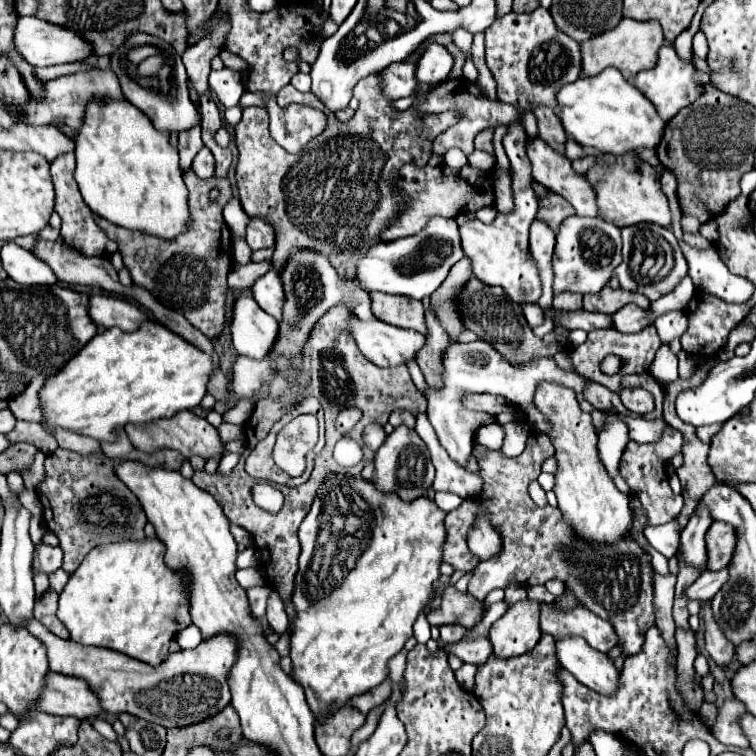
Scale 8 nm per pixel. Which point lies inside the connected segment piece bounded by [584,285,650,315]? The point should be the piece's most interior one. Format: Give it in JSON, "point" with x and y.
{"point":[608,301]}

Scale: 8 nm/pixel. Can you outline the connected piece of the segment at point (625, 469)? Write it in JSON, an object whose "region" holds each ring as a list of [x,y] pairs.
{"region":[[[668,427],[666,433],[662,435],[662,439],[658,443],[648,443],[648,445],[638,445],[636,441],[628,443],[626,453],[622,455],[622,463],[620,463],[620,475],[622,479],[628,483],[630,487],[630,495],[634,499],[640,501],[642,509],[646,511],[646,525],[662,525],[666,521],[670,521],[672,517],[676,517],[682,507],[684,507],[684,499],[680,495],[674,495],[670,485],[668,485],[668,477],[664,475],[664,467],[666,463],[680,453],[684,447],[684,437],[680,431]]]}

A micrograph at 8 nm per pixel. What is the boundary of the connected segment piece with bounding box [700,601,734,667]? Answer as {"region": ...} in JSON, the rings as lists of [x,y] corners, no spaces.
{"region":[[[702,601],[700,615],[704,621],[706,651],[720,667],[726,667],[730,663],[730,659],[734,657],[734,645],[730,645],[730,639],[726,639],[726,635],[722,635],[722,627],[718,627],[718,623],[714,623],[714,613],[710,607],[710,601]]]}

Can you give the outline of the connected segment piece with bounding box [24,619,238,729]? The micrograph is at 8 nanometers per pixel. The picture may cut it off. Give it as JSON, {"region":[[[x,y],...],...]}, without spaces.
{"region":[[[30,619],[24,623],[30,635],[38,637],[48,653],[48,667],[54,673],[82,677],[98,695],[102,709],[110,715],[130,713],[158,723],[162,727],[186,727],[200,723],[230,703],[228,675],[236,663],[238,655],[238,637],[230,633],[218,633],[202,641],[196,649],[184,649],[170,653],[160,665],[148,665],[136,661],[124,653],[102,647],[84,647],[74,641],[58,639],[42,623]]]}

